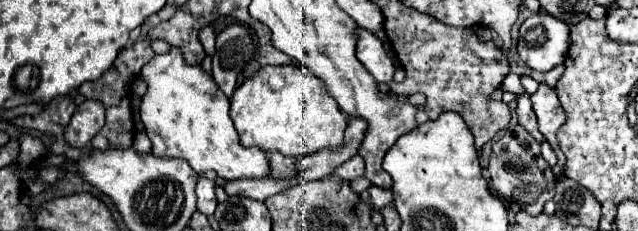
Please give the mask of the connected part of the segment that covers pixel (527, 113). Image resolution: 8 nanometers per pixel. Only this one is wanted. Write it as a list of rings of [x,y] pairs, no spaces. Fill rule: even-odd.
[[[523,94],[517,98],[517,118],[519,118],[519,124],[535,138],[539,140],[539,144],[543,142],[543,136],[541,132],[537,130],[537,120],[535,120],[535,112],[531,108],[531,100],[529,100],[529,94]]]

